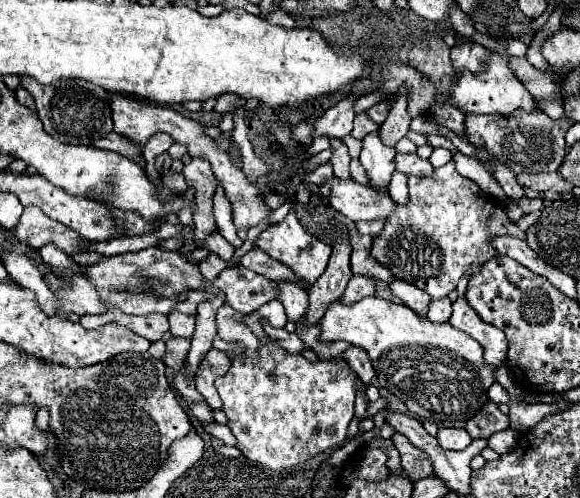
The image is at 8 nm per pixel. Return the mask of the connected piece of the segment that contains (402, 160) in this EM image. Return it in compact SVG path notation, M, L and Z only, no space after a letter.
M397 153L395 155L395 163L397 163L397 171L399 173L405 173L405 175L431 175L433 173L433 167L427 159L421 159L419 155L401 155Z

